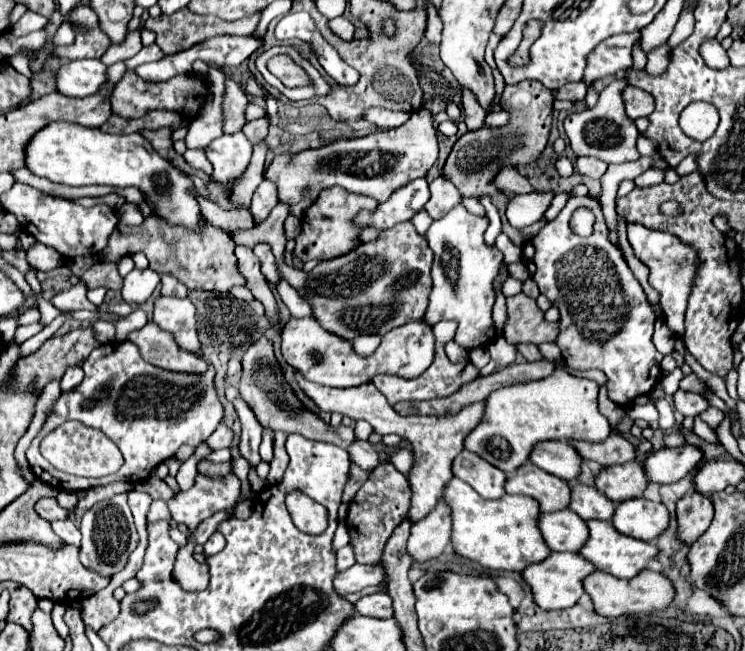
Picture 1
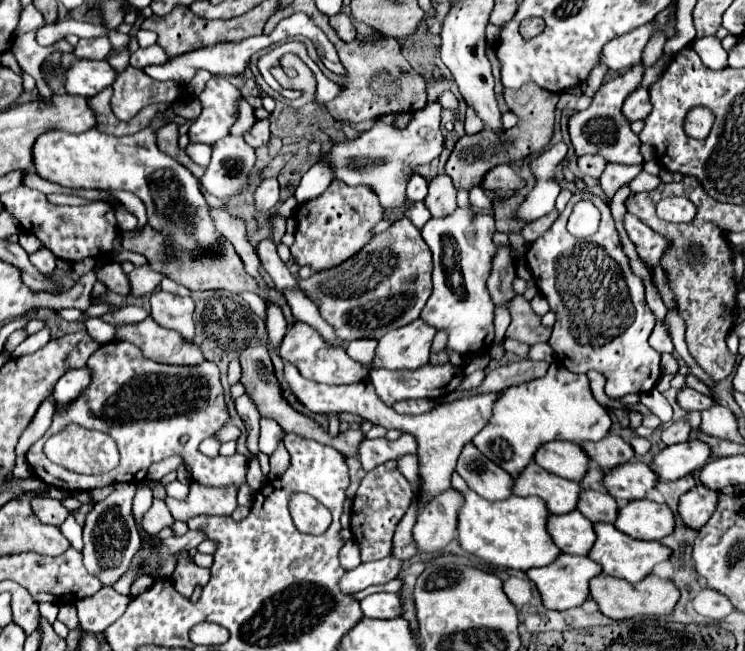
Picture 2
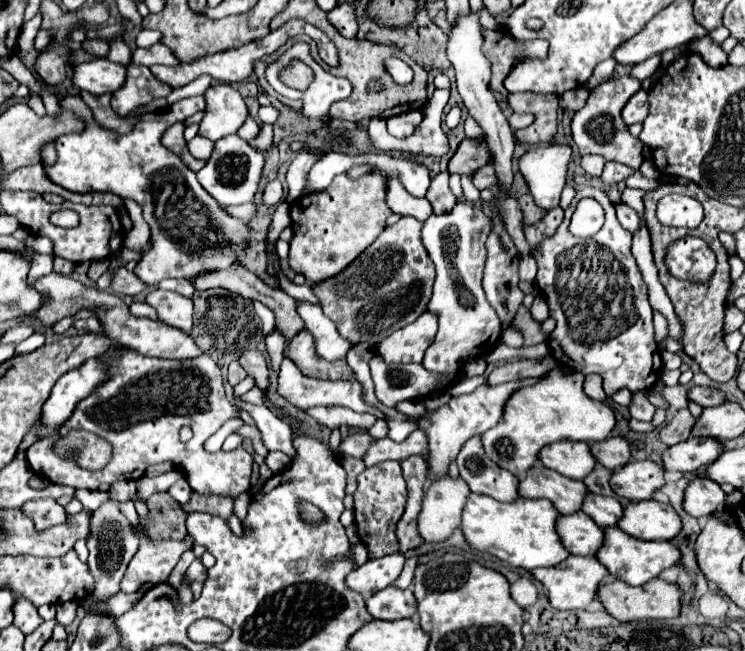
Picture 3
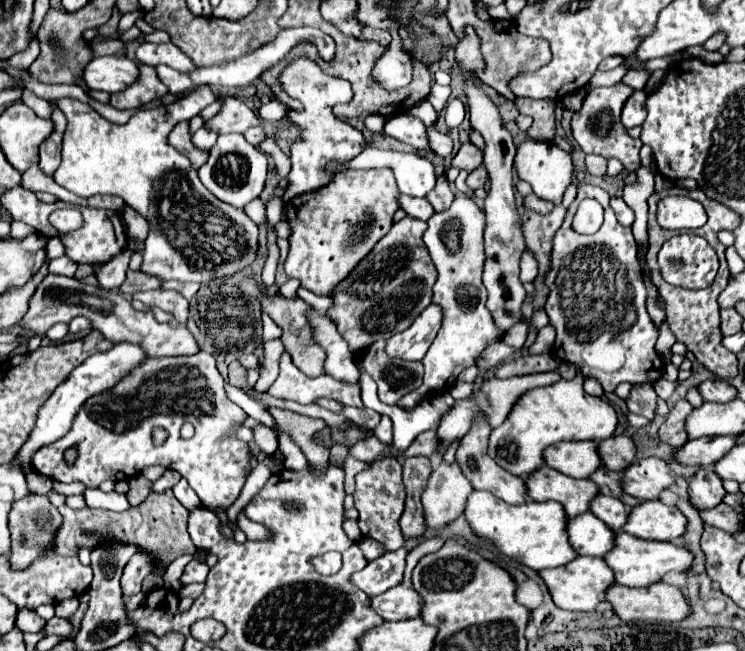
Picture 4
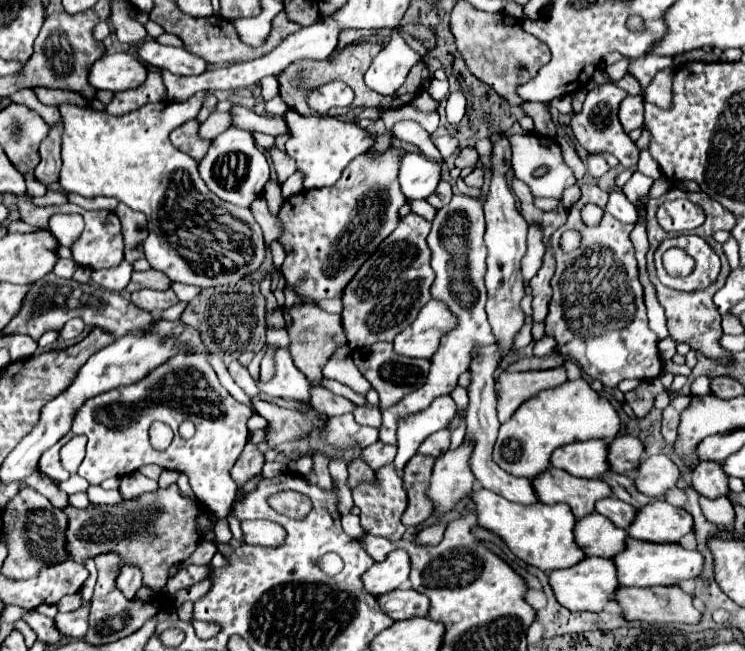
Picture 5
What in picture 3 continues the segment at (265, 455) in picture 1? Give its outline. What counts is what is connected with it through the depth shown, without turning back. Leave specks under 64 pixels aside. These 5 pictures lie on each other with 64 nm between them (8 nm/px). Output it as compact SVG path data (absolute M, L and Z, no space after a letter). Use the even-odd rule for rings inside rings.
M250 406L248 412L254 418L260 434L262 434L264 446L268 450L282 450L288 456L292 456L292 442L290 442L292 430L290 430L290 426L262 406Z

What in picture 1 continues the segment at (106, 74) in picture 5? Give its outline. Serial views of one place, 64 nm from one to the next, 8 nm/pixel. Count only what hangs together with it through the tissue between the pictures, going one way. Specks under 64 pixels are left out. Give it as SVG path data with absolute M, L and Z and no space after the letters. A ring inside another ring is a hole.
M72 60L56 72L56 92L64 96L90 96L106 80L100 60Z

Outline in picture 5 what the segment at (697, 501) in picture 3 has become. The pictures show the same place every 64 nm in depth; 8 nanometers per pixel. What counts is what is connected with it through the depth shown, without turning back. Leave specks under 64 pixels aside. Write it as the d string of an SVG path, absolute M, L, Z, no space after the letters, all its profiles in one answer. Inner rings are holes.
M700 462L692 476L690 486L704 498L716 500L720 496L728 496L728 476L724 476L720 464L704 464Z

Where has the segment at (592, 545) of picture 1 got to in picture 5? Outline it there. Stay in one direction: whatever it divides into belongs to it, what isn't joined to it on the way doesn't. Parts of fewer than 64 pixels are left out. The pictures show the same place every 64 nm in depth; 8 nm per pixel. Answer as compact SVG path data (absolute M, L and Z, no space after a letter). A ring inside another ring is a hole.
M626 538L626 546L614 558L620 586L670 586L678 580L696 578L702 570L702 556L696 550L686 550L680 544L656 544Z

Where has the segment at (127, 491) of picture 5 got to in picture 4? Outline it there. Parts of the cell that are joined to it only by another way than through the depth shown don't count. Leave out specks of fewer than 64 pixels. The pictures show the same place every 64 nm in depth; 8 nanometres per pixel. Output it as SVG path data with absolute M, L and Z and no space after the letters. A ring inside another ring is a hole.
M140 474L140 476L134 476L134 478L130 480L130 492L126 494L126 498L128 498L128 502L130 502L134 508L140 506L140 502L144 502L144 498L150 494L148 482L150 482L150 480L146 480L142 474Z

